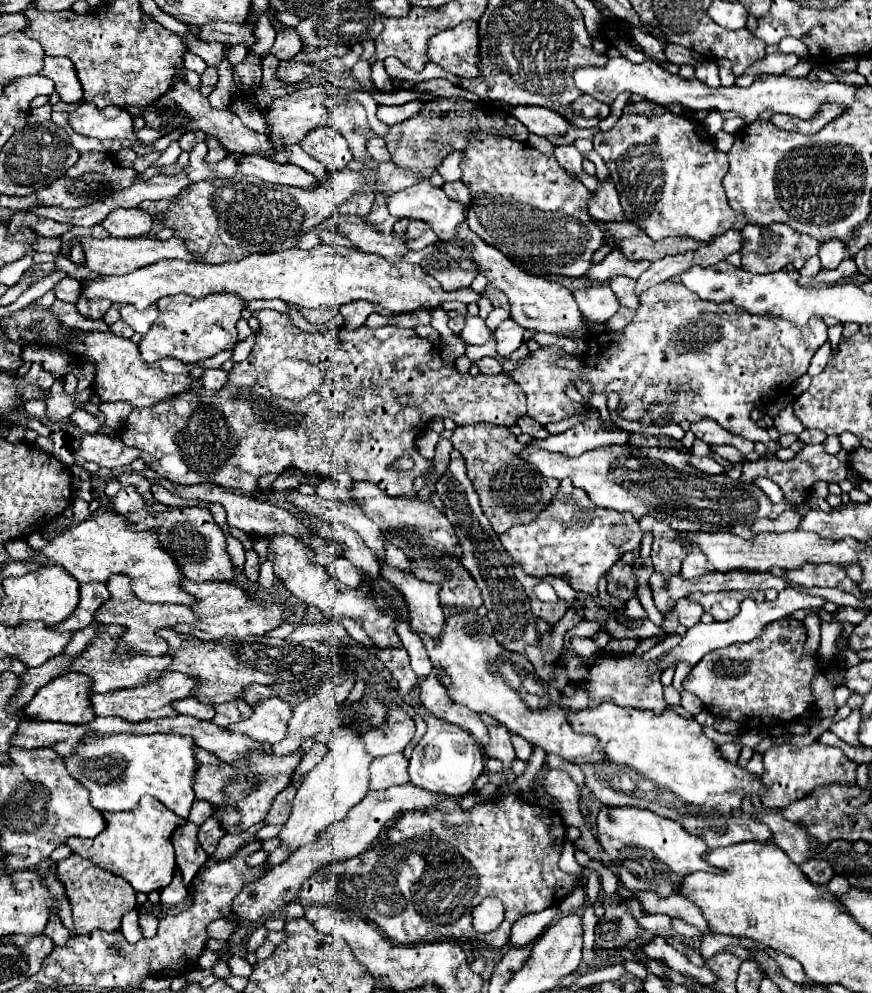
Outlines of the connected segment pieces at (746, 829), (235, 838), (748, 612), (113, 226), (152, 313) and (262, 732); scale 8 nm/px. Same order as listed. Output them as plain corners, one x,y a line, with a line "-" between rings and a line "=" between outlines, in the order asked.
604,702
598,708
570,712
568,722
576,732
588,732
598,738
596,752
592,752
592,756
584,756
584,764
578,764
578,768
582,768
586,776
586,788
604,806
640,806
674,818
686,832
702,838
708,848
738,844
750,836
754,838
754,820
748,816
734,816
732,810
740,808
744,794
764,792
764,786
758,776
750,774
746,768
726,762
718,754
718,746
702,734
702,726
694,718
682,718
672,708
666,708
662,714
654,714
648,710
622,708
612,702
=
264,822
254,824
254,828
244,830
242,834
224,834
224,838
220,838
220,844
218,844
216,852
214,852
214,858
216,858
216,860
226,860
226,858
234,856
240,846
248,844
250,840
254,840
256,832
258,832
262,826
264,826
=
786,588
778,594
778,598
774,602
756,602
752,598
746,598
740,606
740,612
732,618
732,620
724,620
724,622
712,622
712,624
696,624
692,628
688,628
688,632
682,636
682,642
668,650
664,656
662,656
662,668
666,668
668,664
672,664
674,660
688,660
690,664
696,664
702,660
704,654
716,650
716,648
724,648
724,646
730,646
730,644
738,644
738,642
748,642
748,640
754,640
756,636
760,636
760,632
764,632
764,628
772,622
776,622
778,618
784,618
784,616
790,616
792,612
796,610
818,610
820,606
824,606
824,598
820,596
812,596
812,594
806,594
806,592
800,592
796,588
=
118,208
112,210
102,222
103,226
112,237
116,238
132,238
132,236
144,236
152,230
152,216
148,212
130,208
=
156,304
139,312
135,306
133,311
132,309
129,310
127,313
124,313
123,308
119,311
120,320
122,320
122,322
126,322
128,326
132,326
132,328
141,335
145,335
158,318
158,307
=
266,698
252,706
252,716
240,724
230,724
228,732
240,732
256,742
276,744
286,734
286,722
292,714
292,706
280,698

